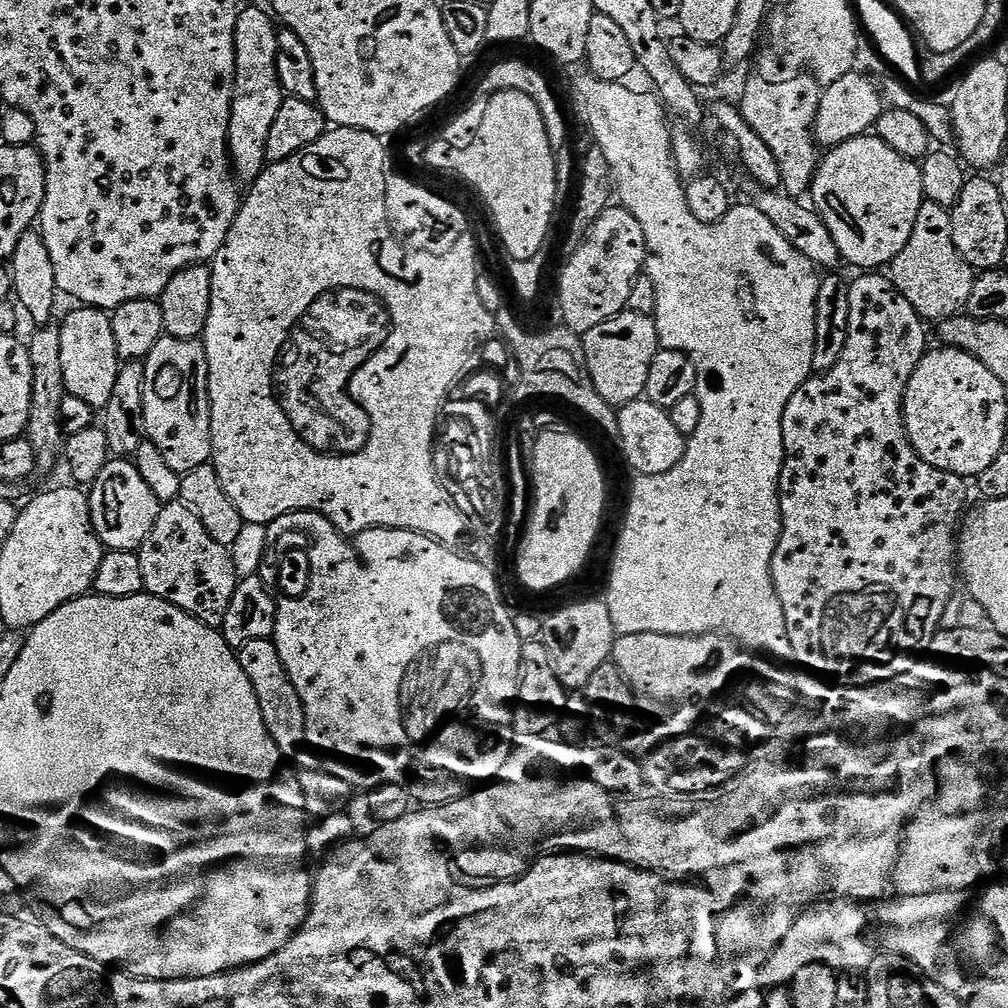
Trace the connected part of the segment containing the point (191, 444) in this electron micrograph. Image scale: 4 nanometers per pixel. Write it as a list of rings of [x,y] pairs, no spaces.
[[[163,335],[144,359],[146,386],[144,387],[144,434],[158,446],[170,470],[181,474],[198,470],[198,466],[212,459],[212,407],[208,401],[208,363],[206,350],[200,340],[183,340]]]

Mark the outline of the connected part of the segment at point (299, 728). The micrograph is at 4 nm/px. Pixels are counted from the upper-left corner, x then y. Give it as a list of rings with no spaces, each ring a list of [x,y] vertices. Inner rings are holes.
[[[275,639],[246,642],[238,649],[238,655],[242,670],[246,670],[246,678],[250,678],[250,686],[254,686],[254,694],[258,694],[258,702],[262,706],[262,722],[266,730],[270,730],[270,738],[274,738],[278,750],[285,757],[295,757],[298,749],[305,743],[306,714],[302,698],[298,698],[298,690],[294,690],[294,682],[290,682],[286,666],[282,666]]]

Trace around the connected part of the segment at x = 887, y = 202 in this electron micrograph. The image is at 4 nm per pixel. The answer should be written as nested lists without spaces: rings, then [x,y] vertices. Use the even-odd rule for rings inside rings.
[[[865,134],[842,142],[821,159],[820,169],[816,171],[812,183],[810,200],[815,212],[830,230],[841,261],[849,260],[854,267],[860,268],[856,270],[880,270],[883,264],[884,267],[891,265],[892,260],[902,254],[902,246],[906,246],[906,242],[910,242],[910,234],[914,234],[914,221],[925,202],[920,164],[902,158],[902,154],[890,150],[890,146],[874,134]]]

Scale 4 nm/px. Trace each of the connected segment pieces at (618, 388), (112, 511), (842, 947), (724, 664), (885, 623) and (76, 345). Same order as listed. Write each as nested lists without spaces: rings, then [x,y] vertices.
[[[622,311],[614,318],[602,322],[602,326],[594,326],[594,330],[583,333],[582,343],[590,378],[598,394],[602,394],[608,404],[619,406],[643,397],[646,377],[650,375],[650,362],[654,362],[654,354],[661,349],[656,322],[652,316]]]
[[[112,458],[90,485],[88,497],[92,525],[105,549],[113,552],[136,552],[154,530],[162,501],[154,498],[154,490],[146,486],[142,474],[138,474],[135,463],[128,458]]]
[[[832,898],[806,909],[794,926],[790,926],[790,934],[786,934],[770,958],[766,958],[756,979],[757,985],[764,990],[791,985],[798,970],[811,964],[826,964],[841,973],[863,973],[870,966],[874,949],[868,937],[868,916],[860,908],[863,907],[857,901]]]
[[[707,632],[701,636],[671,636],[670,634],[626,634],[625,636],[617,635],[614,646],[612,647],[611,663],[615,664],[619,668],[621,674],[628,679],[628,685],[632,688],[632,693],[636,695],[636,706],[641,713],[644,712],[649,716],[649,721],[655,722],[661,733],[665,737],[675,738],[677,736],[686,736],[693,731],[692,728],[700,720],[700,707],[703,704],[708,704],[732,679],[735,678],[739,672],[744,672],[748,668],[748,656],[749,653],[745,649],[741,648],[731,636],[725,636],[719,632]]]
[[[860,274],[856,281],[848,284],[848,297],[850,298],[850,326],[848,327],[848,337],[846,338],[846,350],[842,350],[842,358],[833,366],[830,371],[813,374],[808,377],[802,386],[798,386],[798,390],[794,394],[794,398],[790,398],[790,402],[786,402],[786,414],[782,414],[782,442],[784,443],[784,465],[782,466],[782,474],[780,475],[780,537],[778,538],[778,546],[774,550],[774,558],[772,559],[772,581],[774,582],[774,590],[778,594],[778,602],[782,602],[782,614],[786,614],[786,634],[790,638],[790,646],[792,647],[791,659],[797,660],[801,664],[801,669],[807,670],[812,674],[819,674],[824,678],[835,678],[840,682],[849,684],[875,684],[877,680],[889,680],[898,674],[906,674],[906,670],[910,670],[914,663],[914,657],[929,647],[930,641],[936,635],[941,627],[940,619],[944,616],[944,611],[948,608],[948,603],[952,600],[952,591],[955,590],[956,584],[958,588],[958,529],[962,523],[962,517],[965,515],[964,499],[968,496],[968,488],[965,477],[955,476],[946,470],[938,470],[934,466],[930,466],[930,462],[923,460],[914,450],[914,446],[910,442],[908,432],[904,428],[904,391],[910,382],[910,378],[914,374],[914,370],[918,366],[918,362],[922,362],[924,353],[929,351],[928,336],[924,333],[926,328],[925,321],[920,319],[920,315],[914,310],[914,306],[910,306],[910,302],[906,302],[906,298],[902,298],[902,294],[898,290],[898,286],[894,286],[894,282],[884,274]]]
[[[76,306],[65,320],[59,321],[62,338],[62,378],[64,391],[74,398],[82,398],[86,406],[103,410],[110,402],[114,381],[121,366],[118,346],[114,346],[112,317],[103,308]]]

